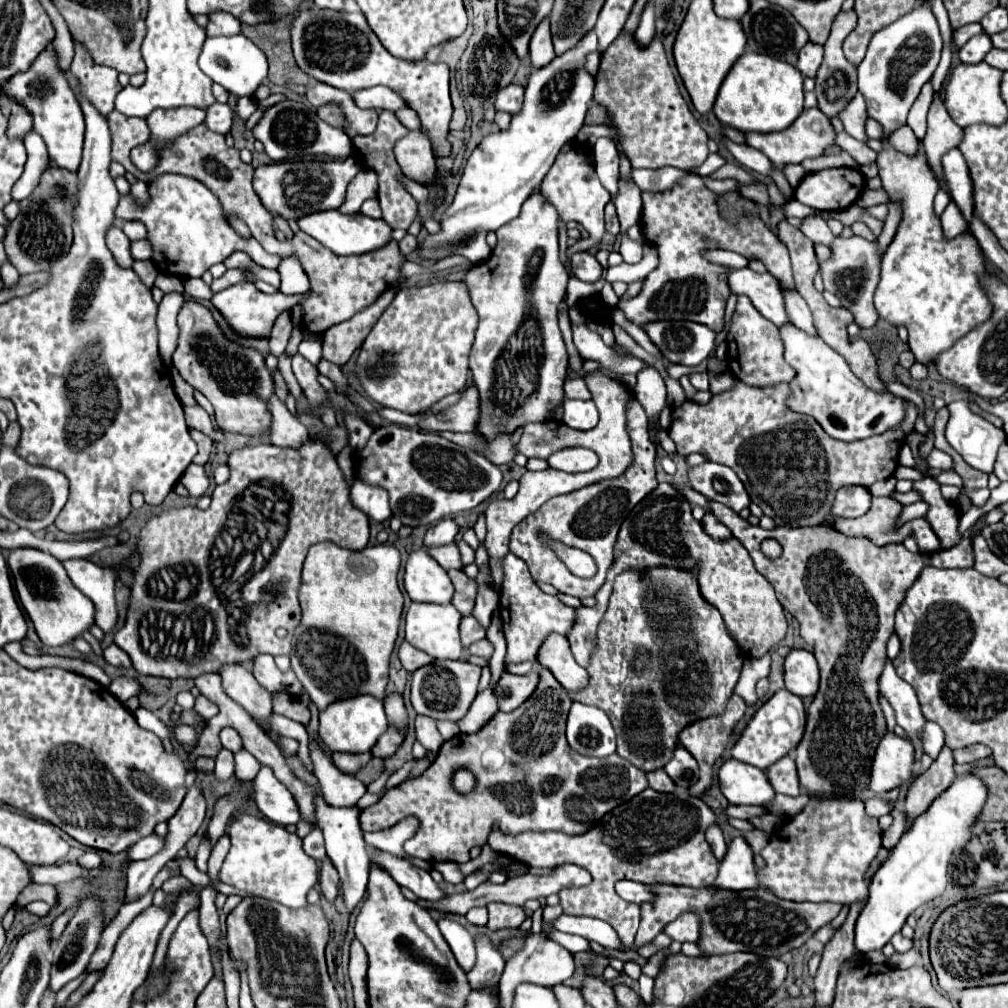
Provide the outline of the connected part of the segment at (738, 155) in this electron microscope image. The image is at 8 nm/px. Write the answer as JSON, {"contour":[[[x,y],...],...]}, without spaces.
{"contour":[[[723,139],[725,147],[731,151],[731,155],[743,165],[747,167],[749,171],[755,171],[755,173],[761,173],[761,175],[769,175],[771,171],[771,161],[757,149],[753,147],[747,147],[747,145],[737,145],[729,139]]]}

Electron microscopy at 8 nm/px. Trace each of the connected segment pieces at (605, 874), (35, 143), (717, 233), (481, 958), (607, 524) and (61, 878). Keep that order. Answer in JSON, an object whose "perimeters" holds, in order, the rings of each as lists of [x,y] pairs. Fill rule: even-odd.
{"perimeters":[[[[645,789],[631,801],[611,809],[597,821],[589,833],[581,835],[567,835],[559,831],[523,831],[517,835],[507,835],[499,829],[493,829],[487,837],[487,845],[493,851],[507,853],[511,857],[523,859],[531,867],[557,867],[563,863],[572,863],[586,869],[593,875],[593,883],[587,887],[571,887],[563,889],[559,893],[561,907],[567,915],[587,915],[607,921],[621,937],[623,943],[633,943],[637,927],[639,927],[639,905],[626,903],[615,893],[615,881],[631,879],[645,885],[687,885],[687,887],[709,887],[713,883],[713,877],[717,877],[717,859],[705,841],[705,829],[709,825],[717,823],[715,813],[699,799],[689,795],[687,791],[681,795],[675,793],[659,793],[653,789]]],[[[31,129],[25,135],[25,147],[27,147],[27,165],[21,179],[13,185],[13,201],[21,201],[29,197],[29,193],[37,187],[37,181],[47,167],[49,155],[47,155],[45,143],[41,141],[41,135],[35,129]]],[[[687,175],[679,179],[667,191],[645,191],[643,193],[643,213],[641,213],[641,231],[649,245],[657,247],[659,265],[645,277],[643,291],[633,297],[617,303],[617,309],[623,311],[627,321],[643,327],[651,319],[687,319],[703,323],[715,333],[721,333],[725,327],[725,303],[729,297],[727,269],[723,265],[711,263],[705,255],[711,249],[735,251],[743,257],[757,257],[767,267],[771,275],[781,279],[785,287],[795,289],[791,261],[785,245],[769,231],[769,227],[753,217],[743,215],[737,223],[725,221],[719,211],[717,193],[709,191],[701,177]]],[[[481,935],[475,945],[477,945],[477,965],[473,967],[473,971],[469,971],[467,981],[473,991],[497,989],[505,961],[499,955],[499,951],[491,947],[491,943],[485,935]]],[[[631,399],[627,405],[627,433],[629,433],[631,447],[633,447],[633,461],[631,461],[629,469],[625,469],[623,475],[619,475],[617,479],[605,479],[597,485],[589,485],[585,489],[567,493],[567,495],[553,497],[547,503],[543,503],[541,509],[537,509],[529,517],[525,517],[511,531],[509,551],[527,563],[529,573],[535,581],[549,583],[559,593],[573,595],[577,599],[593,597],[595,591],[603,585],[605,573],[607,573],[609,565],[613,563],[613,541],[617,541],[617,529],[621,527],[621,519],[647,493],[651,493],[657,487],[657,479],[655,479],[655,457],[657,457],[657,453],[655,453],[655,445],[651,443],[649,433],[647,433],[645,409],[641,407],[641,403],[637,399]],[[541,533],[547,535],[551,541],[559,541],[567,547],[577,547],[577,549],[589,553],[595,559],[597,573],[589,579],[575,577],[565,567],[565,563],[555,555],[551,545],[545,543]]],[[[59,863],[59,865],[33,865],[27,867],[29,875],[35,883],[65,883],[65,881],[73,881],[77,877],[81,877],[83,869],[77,863]]]]}

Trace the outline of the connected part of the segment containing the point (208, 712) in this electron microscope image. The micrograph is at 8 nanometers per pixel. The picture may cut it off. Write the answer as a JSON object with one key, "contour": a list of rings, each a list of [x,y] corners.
{"contour":[[[199,695],[199,697],[197,697],[197,703],[195,703],[195,711],[197,711],[199,715],[203,715],[205,719],[211,719],[211,717],[215,717],[215,715],[219,713],[219,707],[213,705],[213,701],[209,701],[207,697]]]}

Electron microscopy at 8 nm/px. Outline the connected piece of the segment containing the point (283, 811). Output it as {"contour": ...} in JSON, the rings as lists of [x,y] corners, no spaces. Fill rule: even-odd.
{"contour":[[[261,767],[261,771],[253,779],[253,801],[257,803],[257,809],[277,825],[299,821],[293,795],[277,781],[269,767]]]}

